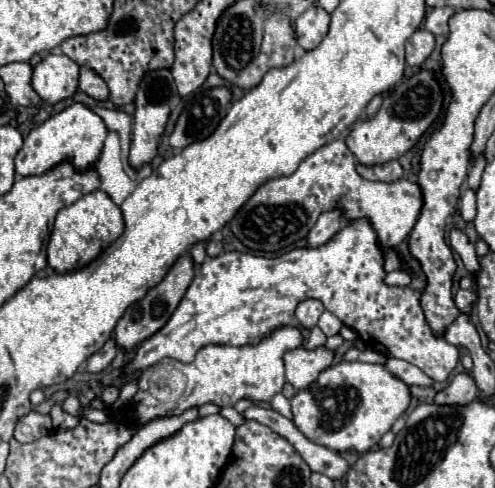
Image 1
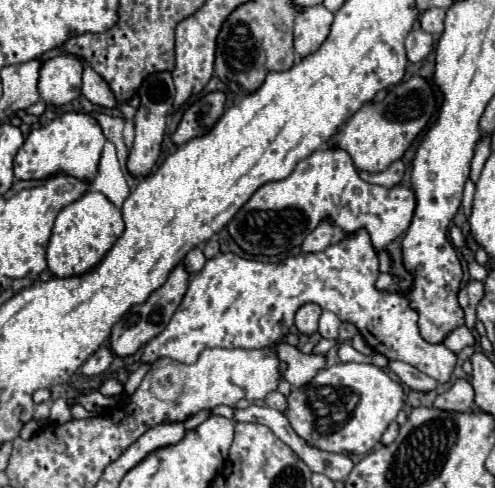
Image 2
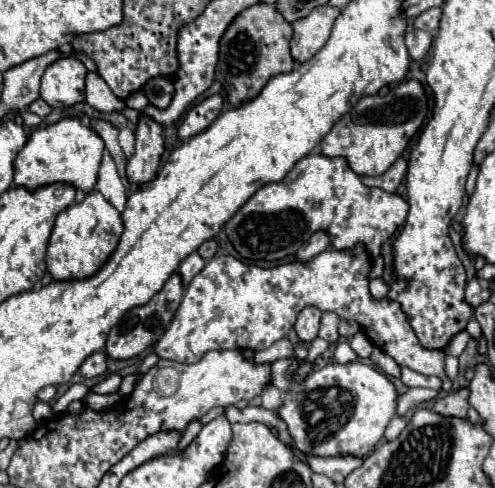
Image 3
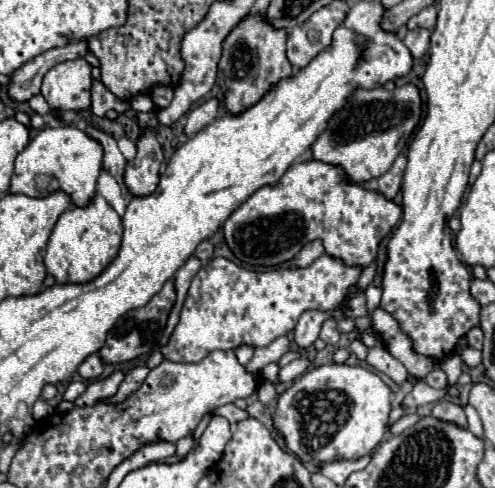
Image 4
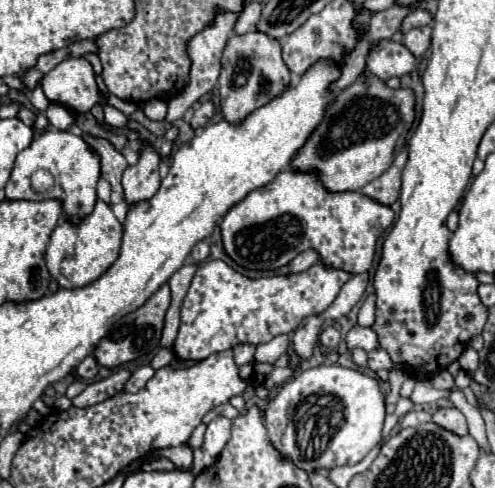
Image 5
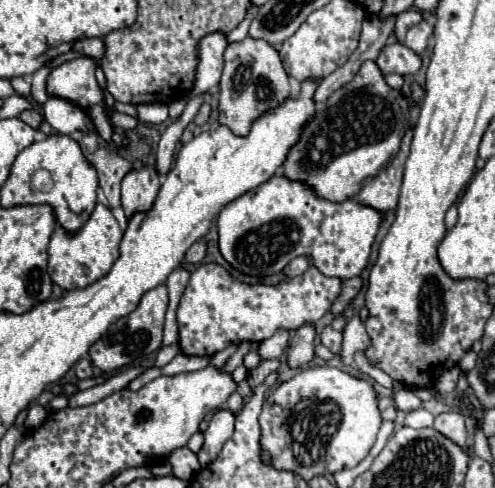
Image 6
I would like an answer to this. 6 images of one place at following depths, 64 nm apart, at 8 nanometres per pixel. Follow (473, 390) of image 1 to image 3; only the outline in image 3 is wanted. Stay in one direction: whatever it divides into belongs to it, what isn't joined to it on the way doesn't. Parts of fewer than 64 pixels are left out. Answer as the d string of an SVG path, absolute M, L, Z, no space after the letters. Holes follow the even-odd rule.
M468 388L452 390L448 396L434 400L432 410L438 412L438 414L444 414L444 416L458 416L458 418L464 418L464 416L468 414L468 408L470 408L468 396L470 396L470 390L468 390Z

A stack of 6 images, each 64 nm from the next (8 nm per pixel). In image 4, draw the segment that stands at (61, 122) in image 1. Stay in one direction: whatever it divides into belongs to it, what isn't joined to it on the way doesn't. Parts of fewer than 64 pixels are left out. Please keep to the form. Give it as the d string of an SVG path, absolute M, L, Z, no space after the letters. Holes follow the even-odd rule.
M58 126L40 130L28 146L18 154L10 192L33 198L44 197L54 190L64 190L72 196L74 206L86 206L94 192L102 168L102 146L76 126Z

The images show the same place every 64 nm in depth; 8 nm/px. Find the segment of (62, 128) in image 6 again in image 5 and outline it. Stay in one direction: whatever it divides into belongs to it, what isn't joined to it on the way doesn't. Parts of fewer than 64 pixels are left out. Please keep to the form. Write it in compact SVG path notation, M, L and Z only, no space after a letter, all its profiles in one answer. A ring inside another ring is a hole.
M50 104L48 110L46 110L46 118L50 120L50 124L54 128L60 128L60 130L66 130L68 126L74 124L74 116L68 108L60 106L60 104Z

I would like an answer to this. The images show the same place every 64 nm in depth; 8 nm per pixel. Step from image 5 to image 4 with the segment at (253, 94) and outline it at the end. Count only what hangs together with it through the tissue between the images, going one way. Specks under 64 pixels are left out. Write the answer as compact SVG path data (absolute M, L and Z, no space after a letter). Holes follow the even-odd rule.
M246 14L230 30L230 34L226 36L222 44L222 58L218 62L218 86L224 92L224 102L228 112L240 114L244 108L250 108L252 104L256 104L256 100L262 100L264 92L268 92L268 88L272 88L280 78L292 76L292 66L286 58L286 38L288 38L288 32L284 28L274 28L264 14Z

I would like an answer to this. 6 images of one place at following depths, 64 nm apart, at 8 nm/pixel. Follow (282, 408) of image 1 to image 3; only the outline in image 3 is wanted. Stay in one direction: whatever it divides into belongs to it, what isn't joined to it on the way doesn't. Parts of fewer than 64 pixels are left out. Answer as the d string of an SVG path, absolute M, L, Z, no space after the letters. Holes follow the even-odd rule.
M268 386L262 394L262 406L270 408L270 410L278 410L282 404L282 394L276 386Z

